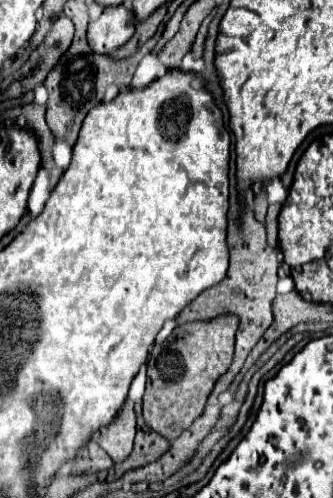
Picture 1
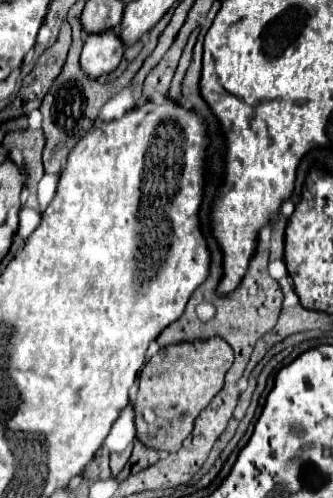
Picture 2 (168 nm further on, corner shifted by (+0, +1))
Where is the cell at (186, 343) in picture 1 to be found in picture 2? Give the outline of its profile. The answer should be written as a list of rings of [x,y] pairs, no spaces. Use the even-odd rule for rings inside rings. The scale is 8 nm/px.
[[[220,338],[184,340],[160,348],[142,368],[138,378],[138,394],[134,400],[136,436],[150,448],[178,452],[184,438],[192,432],[196,416],[222,388],[232,360],[234,352],[228,348],[226,340]]]

